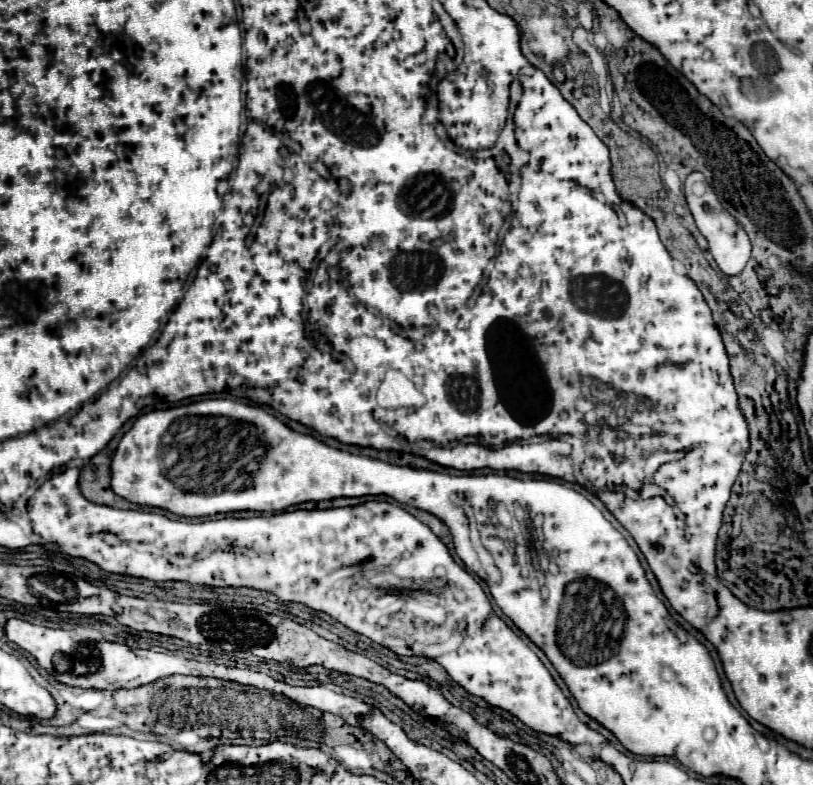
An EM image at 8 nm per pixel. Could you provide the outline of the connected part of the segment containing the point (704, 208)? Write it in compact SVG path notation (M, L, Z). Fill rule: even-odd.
M701 172L689 174L689 178L685 182L685 196L687 196L687 204L691 208L691 214L693 214L695 222L697 222L697 228L701 230L701 234L709 242L709 252L713 254L719 270L723 274L727 274L727 276L733 276L733 274L741 272L745 268L745 264L747 264L747 256L751 254L749 242L747 242L747 234L737 224L737 220L725 212L725 208L721 206L721 202L717 200L717 196L711 190L711 186L705 182Z

